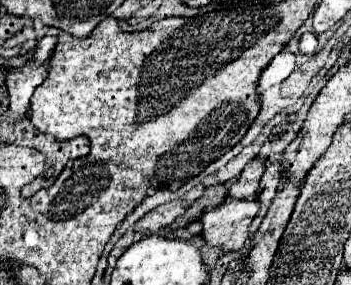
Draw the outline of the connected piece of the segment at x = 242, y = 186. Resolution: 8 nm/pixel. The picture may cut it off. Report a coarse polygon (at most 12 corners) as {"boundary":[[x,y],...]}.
{"boundary":[[251,160],[239,180],[229,186],[229,198],[253,198],[259,190],[265,162]]}

